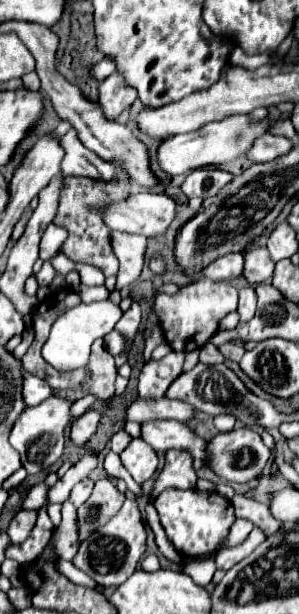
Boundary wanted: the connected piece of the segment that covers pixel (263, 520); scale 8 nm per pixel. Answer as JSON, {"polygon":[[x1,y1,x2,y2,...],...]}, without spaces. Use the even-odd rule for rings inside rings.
{"polygon":[[235,494,230,503,234,506,236,517,250,520,253,525,260,527,264,531,264,535,276,533,278,527,282,527,282,523,270,515,268,505,261,504,254,499,246,498,244,495,239,494]]}

